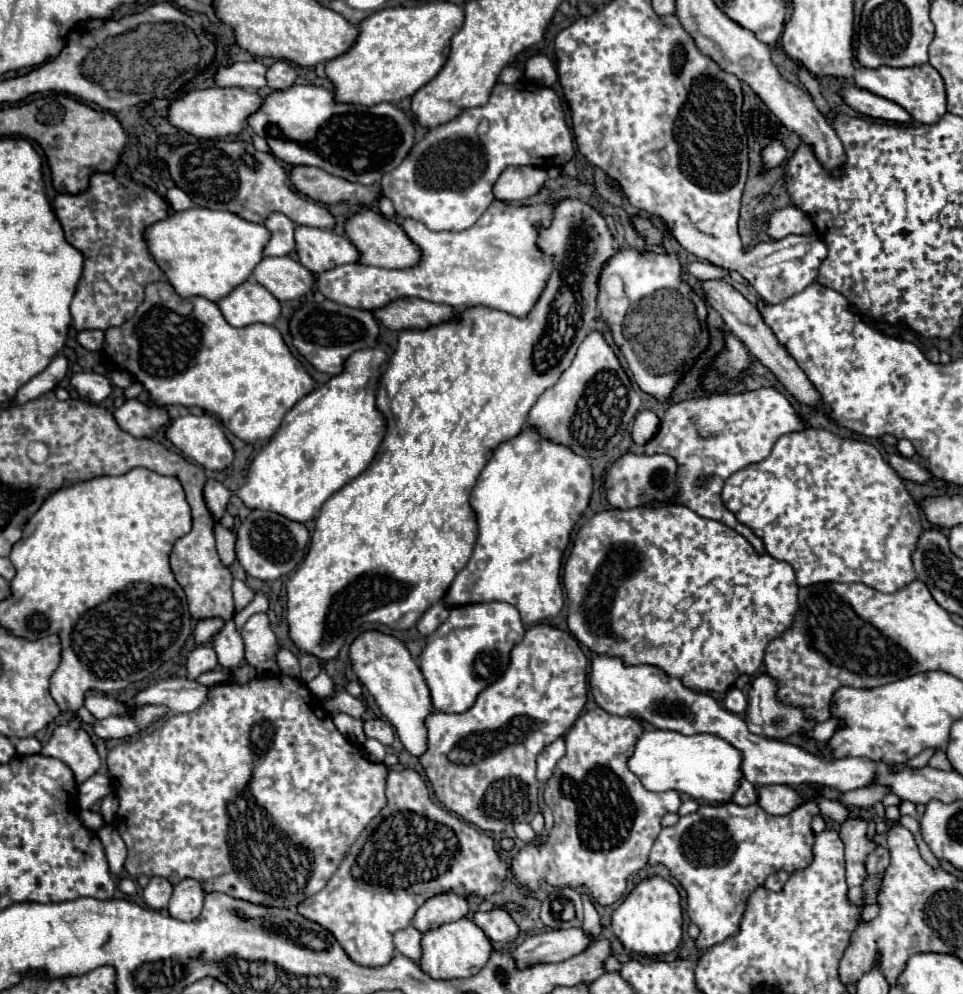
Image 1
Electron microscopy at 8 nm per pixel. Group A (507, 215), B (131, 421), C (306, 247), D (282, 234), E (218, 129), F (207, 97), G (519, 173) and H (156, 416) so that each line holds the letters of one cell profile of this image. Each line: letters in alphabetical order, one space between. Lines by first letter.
A
B H
C
D
E F
G

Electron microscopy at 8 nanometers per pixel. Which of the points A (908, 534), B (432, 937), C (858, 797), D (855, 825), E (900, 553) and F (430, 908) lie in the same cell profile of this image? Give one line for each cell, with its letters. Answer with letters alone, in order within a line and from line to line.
A E
B
C
D
F

